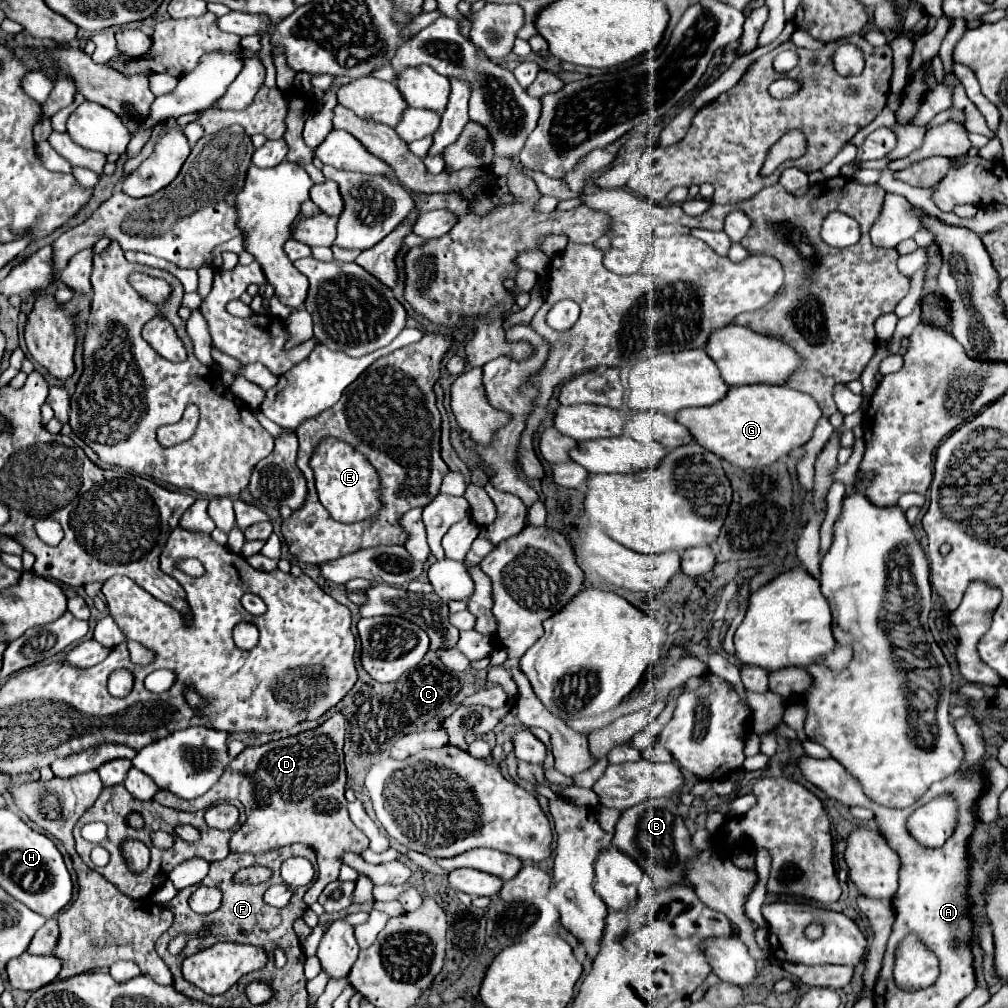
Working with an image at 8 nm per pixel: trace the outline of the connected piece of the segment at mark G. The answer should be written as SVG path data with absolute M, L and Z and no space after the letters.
M776 385L730 387L728 395L716 405L682 409L676 415L690 429L696 443L742 469L772 465L794 447L806 445L820 417L822 409L810 395Z

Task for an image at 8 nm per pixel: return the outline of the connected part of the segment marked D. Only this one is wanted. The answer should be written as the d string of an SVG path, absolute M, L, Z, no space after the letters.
M334 713L316 729L270 741L260 747L246 747L230 763L230 771L222 775L222 781L198 799L184 801L170 791L158 791L154 801L178 811L198 811L228 799L242 801L242 805L246 805L248 819L230 839L230 849L234 853L268 853L292 843L306 843L314 847L318 855L318 879L308 889L308 895L304 895L304 901L312 905L318 901L322 889L330 881L338 879L342 865L338 863L338 855L344 851L360 853L368 847L368 837L352 823L346 809L346 767L342 753L344 733L344 715Z

